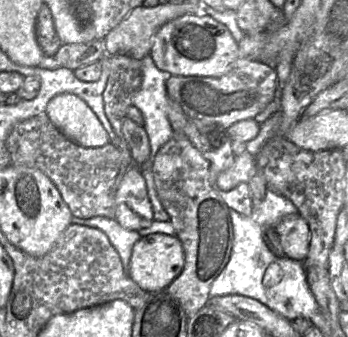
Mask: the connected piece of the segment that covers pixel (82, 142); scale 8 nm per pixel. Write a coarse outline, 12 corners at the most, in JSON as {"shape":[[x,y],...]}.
{"shape":[[62,93],[46,115],[69,140],[102,147],[109,136],[87,103]]}

